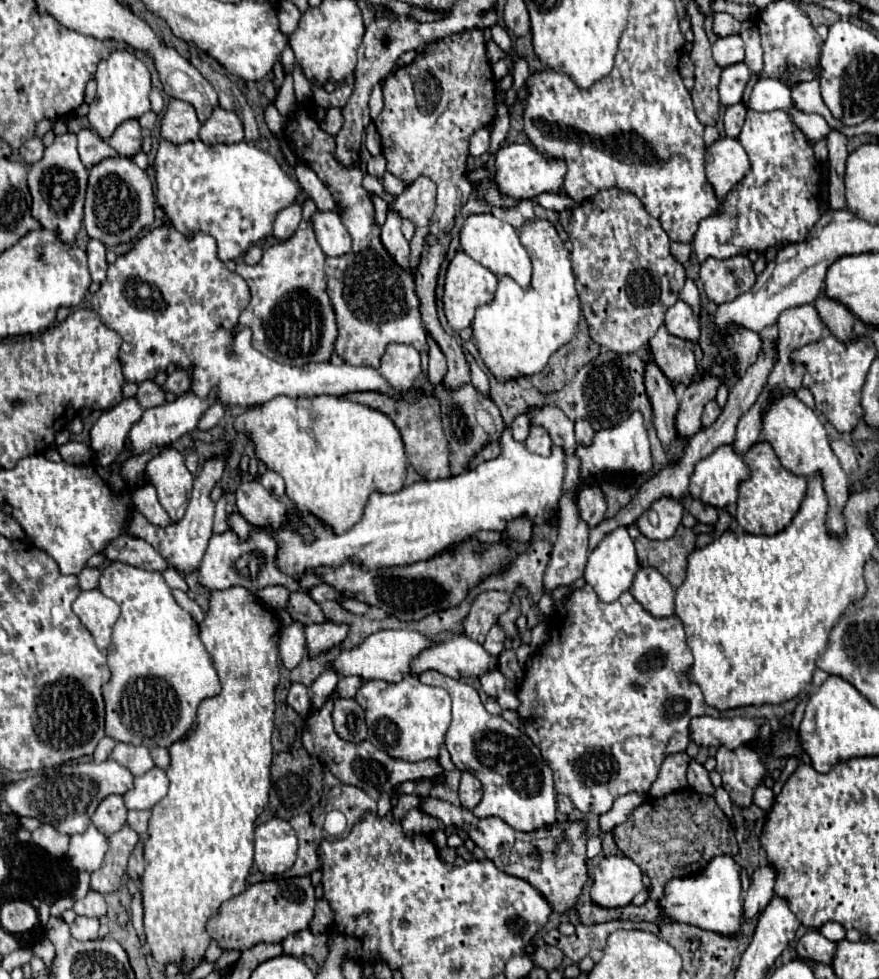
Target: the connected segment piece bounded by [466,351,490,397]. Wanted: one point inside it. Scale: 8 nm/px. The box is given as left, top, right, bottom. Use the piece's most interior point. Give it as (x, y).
(479, 379)

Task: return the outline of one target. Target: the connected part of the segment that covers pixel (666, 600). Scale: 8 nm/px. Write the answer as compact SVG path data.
M640 567L630 587L630 593L654 617L670 617L674 613L674 589L656 569Z

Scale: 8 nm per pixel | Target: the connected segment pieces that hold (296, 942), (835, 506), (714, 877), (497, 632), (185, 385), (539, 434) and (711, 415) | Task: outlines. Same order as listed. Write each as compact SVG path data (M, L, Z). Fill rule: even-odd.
M304 929L298 931L290 937L286 937L282 941L282 949L284 953L290 953L292 957L302 957L302 955L310 955L316 959L316 963L322 963L328 955L328 935L314 935L312 931Z
M782 393L778 397L774 397L774 401L766 407L764 415L762 415L762 439L768 441L776 455L780 457L782 465L796 473L796 475L804 475L810 477L816 471L822 473L824 477L824 491L830 499L830 513L828 513L828 531L834 535L842 535L846 525L844 525L844 517L842 517L842 507L848 501L850 495L850 479L844 473L844 469L840 467L838 457L832 453L830 443L828 443L828 433L824 429L824 425L818 421L816 413L806 407L794 393Z
M720 855L710 861L704 873L668 881L666 895L660 899L660 905L662 911L674 921L714 931L722 937L736 937L740 933L742 921L742 887L738 863L730 855Z
M496 623L496 625L490 629L490 633L486 635L484 647L486 647L492 655L498 655L498 653L504 649L504 639L506 639L506 635L504 635L502 627Z
M176 369L172 375L168 375L166 383L162 385L164 393L174 393L174 395L182 395L190 389L190 373Z
M534 425L532 429L530 429L530 435L528 435L528 439L526 439L526 447L532 451L532 453L538 453L538 455L550 455L550 449L552 449L552 439L550 439L550 435L546 433L546 429L544 427L540 427L540 425Z
M716 401L706 403L706 405L704 405L704 413L702 413L702 425L704 425L704 427L712 425L712 423L718 419L718 415L720 415L718 403L716 403Z

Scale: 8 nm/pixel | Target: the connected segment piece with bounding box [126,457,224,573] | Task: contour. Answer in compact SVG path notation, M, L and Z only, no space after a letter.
M212 457L204 463L200 475L194 479L194 489L192 489L192 499L190 505L184 513L184 517L178 523L170 523L168 527L156 527L152 525L142 513L134 511L130 521L126 523L126 531L134 537L140 537L144 541L148 541L166 561L170 567L174 567L178 573L192 573L198 569L204 553L206 553L206 545L208 539L212 537L212 521L214 521L214 501L210 499L210 491L212 487L220 481L224 471L224 463L220 457Z

